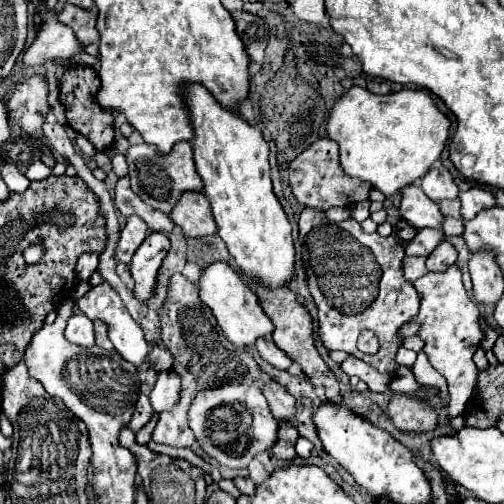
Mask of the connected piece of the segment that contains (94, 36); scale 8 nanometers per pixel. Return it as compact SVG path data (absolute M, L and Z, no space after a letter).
M65 3L63 9L59 11L59 21L69 25L81 45L89 45L99 41L99 31L97 31L97 13L91 9L75 7L71 3Z

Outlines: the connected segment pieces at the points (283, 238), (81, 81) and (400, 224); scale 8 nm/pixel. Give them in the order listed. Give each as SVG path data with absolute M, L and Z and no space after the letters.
M201 85L185 87L185 97L187 97L189 113L191 113L193 131L195 131L195 137L193 137L195 165L203 179L205 195L213 207L213 217L219 227L217 235L225 241L229 253L235 257L235 263L243 271L243 275L257 279L257 283L267 289L289 287L289 283L295 279L295 245L291 237L289 219L279 199L273 193L269 164L270 148L267 141L263 139L261 131L253 129L241 115L235 115L223 109L213 99L213 95Z
M69 67L69 69L65 69L65 73L61 77L61 101L67 107L69 127L75 129L77 133L85 135L97 151L109 151L113 147L113 139L115 139L115 127L113 127L115 119L109 109L101 107L95 101L99 89L101 89L101 79L99 79L97 71L91 67Z
M399 219L399 221L397 221L397 237L399 237L401 241L407 243L411 237L415 237L415 233L417 233L417 229L411 227L405 219Z

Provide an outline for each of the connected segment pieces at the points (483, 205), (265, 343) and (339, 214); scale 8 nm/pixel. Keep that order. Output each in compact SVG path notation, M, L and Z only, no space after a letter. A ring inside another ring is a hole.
M471 187L469 191L461 191L459 201L461 201L461 215L465 219L473 219L479 211L495 205L495 197L489 191L479 189L479 187Z
M213 263L209 265L203 275L201 275L201 285L199 285L199 293L201 293L201 301L211 307L223 335L235 343L237 347L249 347L255 345L255 349L259 351L261 359L265 359L267 363L271 363L277 369L287 371L291 367L291 359L269 339L269 335L273 333L273 323L269 321L269 317L265 315L257 295L245 285L245 281L225 263ZM263 337L263 339L259 339ZM257 341L257 343L255 343Z
M332 207L325 212L325 215L331 223L339 223L351 216L351 210L349 207Z

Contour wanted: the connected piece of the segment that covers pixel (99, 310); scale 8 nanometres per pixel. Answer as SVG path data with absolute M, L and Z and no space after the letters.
M101 283L97 287L91 287L87 295L83 295L79 301L77 301L77 309L83 311L89 319L101 319L107 323L109 327L109 339L111 343L115 345L115 351L129 363L133 363L135 367L139 367L141 363L145 363L147 359L147 353L149 353L149 345L143 337L143 331L141 327L131 319L131 315L127 313L127 309L123 307L119 295L109 287L109 283Z

